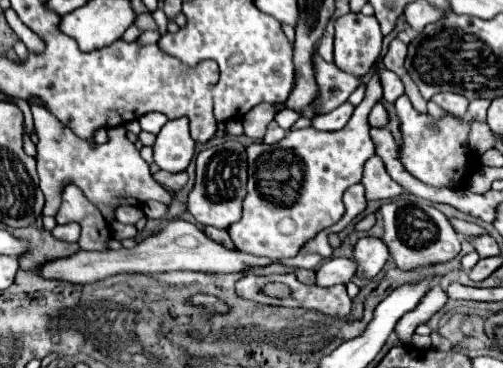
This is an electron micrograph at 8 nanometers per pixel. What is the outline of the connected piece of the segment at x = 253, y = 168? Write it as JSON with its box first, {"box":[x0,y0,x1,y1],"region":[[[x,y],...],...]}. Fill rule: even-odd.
{"box":[230,62,382,260],"region":[[[382,62],[374,66],[372,78],[366,86],[366,96],[342,130],[290,130],[278,144],[250,144],[246,148],[248,196],[242,220],[230,226],[230,238],[238,250],[272,260],[290,258],[296,256],[320,230],[334,226],[344,216],[346,208],[342,194],[348,186],[362,180],[364,162],[376,154],[366,118],[370,108],[382,96],[380,70]]]}

